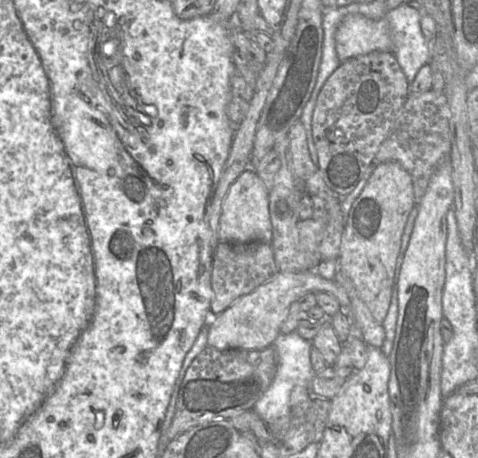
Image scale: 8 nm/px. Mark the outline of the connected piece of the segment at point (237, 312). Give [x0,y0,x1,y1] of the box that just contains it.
[208,270,352,350]

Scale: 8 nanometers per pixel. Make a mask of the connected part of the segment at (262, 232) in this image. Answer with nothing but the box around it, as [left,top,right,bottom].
[219,168,272,243]

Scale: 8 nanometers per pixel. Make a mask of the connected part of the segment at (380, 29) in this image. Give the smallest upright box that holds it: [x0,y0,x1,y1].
[335,14,393,62]

